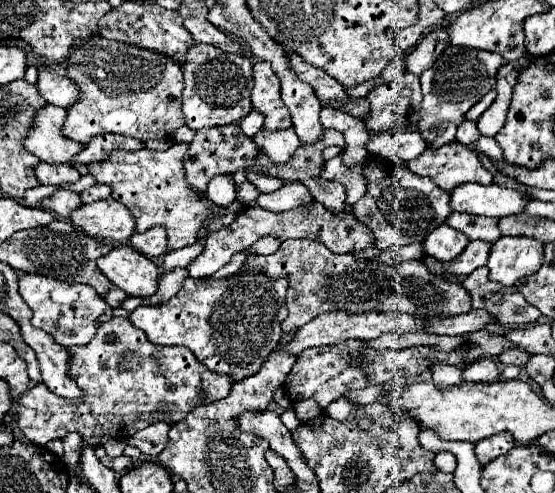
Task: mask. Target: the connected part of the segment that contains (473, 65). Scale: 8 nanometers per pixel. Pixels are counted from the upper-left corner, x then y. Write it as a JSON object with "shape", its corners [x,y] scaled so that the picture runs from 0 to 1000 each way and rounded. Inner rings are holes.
{"shape":[[[805,97],[798,114],[759,150],[759,183],[762,183],[762,211],[759,211],[759,247],[755,268],[773,288],[773,296],[805,292],[805,284],[820,280],[823,256],[838,243],[841,223],[863,207],[870,191],[892,178],[892,138],[906,130],[903,114],[892,105],[856,105],[849,97]]]}

